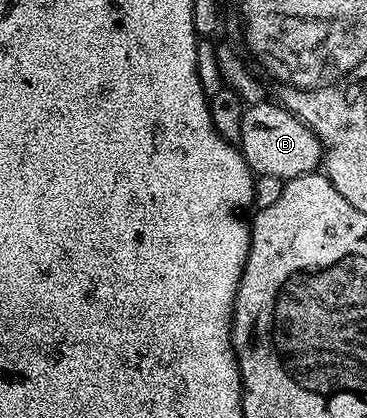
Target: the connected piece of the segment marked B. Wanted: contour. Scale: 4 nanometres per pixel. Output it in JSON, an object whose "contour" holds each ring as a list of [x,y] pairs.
{"contour":[[[269,99],[246,108],[239,148],[254,174],[275,175],[285,182],[292,177],[318,172],[323,161],[321,141],[313,130],[306,127],[294,113]]]}

